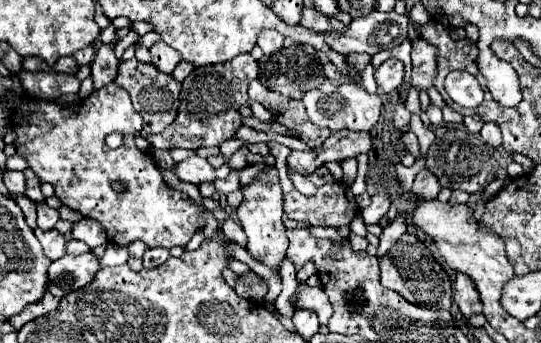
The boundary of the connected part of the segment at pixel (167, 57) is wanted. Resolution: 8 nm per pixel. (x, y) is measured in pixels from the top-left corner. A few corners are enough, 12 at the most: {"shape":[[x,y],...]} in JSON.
{"shape":[[157,42],[149,48],[153,64],[171,74],[181,60],[179,52]]}

